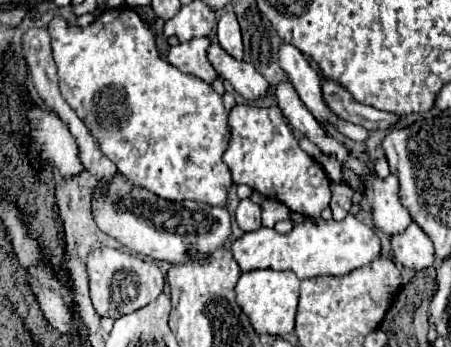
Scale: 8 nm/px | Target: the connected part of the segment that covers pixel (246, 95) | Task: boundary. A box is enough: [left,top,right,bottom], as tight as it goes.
[208,44,270,102]

